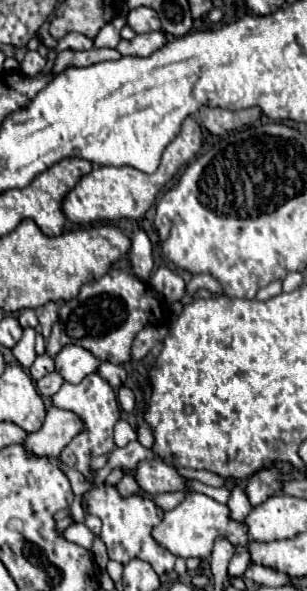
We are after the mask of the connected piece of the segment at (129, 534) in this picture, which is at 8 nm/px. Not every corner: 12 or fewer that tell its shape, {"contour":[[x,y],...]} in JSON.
{"contour":[[115,487],[85,495],[109,559],[147,561],[157,575],[175,557],[151,529],[163,511],[151,497],[119,497]]}

